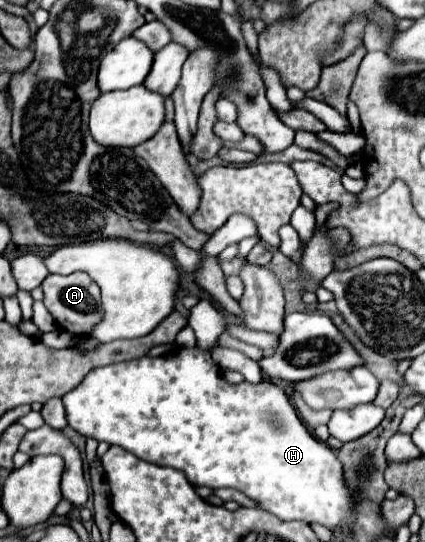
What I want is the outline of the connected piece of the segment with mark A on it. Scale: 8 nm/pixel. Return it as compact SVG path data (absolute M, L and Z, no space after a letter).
M84 271L72 275L48 275L42 281L42 289L44 289L44 305L48 307L60 329L84 337L102 319L100 287Z

